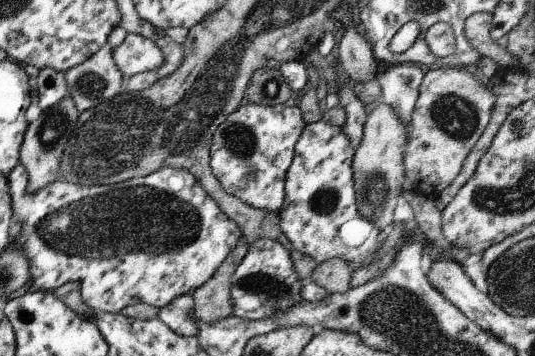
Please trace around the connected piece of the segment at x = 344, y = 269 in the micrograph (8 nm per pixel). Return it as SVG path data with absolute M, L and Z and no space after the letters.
M334 257L316 264L311 279L326 289L328 294L345 293L349 287L352 271L348 263L340 257Z

